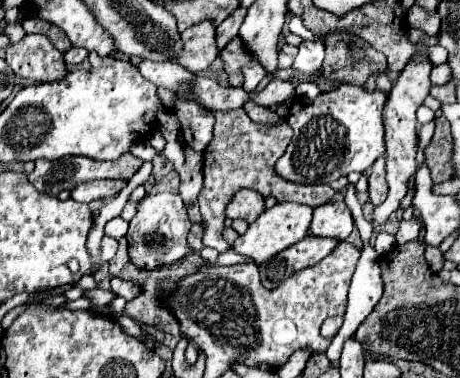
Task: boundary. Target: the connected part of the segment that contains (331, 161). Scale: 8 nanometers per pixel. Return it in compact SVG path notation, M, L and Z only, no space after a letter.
M341 85L331 93L321 93L315 99L295 99L289 109L289 125L293 127L293 139L285 155L277 161L275 171L293 183L331 183L351 171L365 173L377 157L385 155L383 139L383 103L387 95L383 91L365 93L357 85Z

